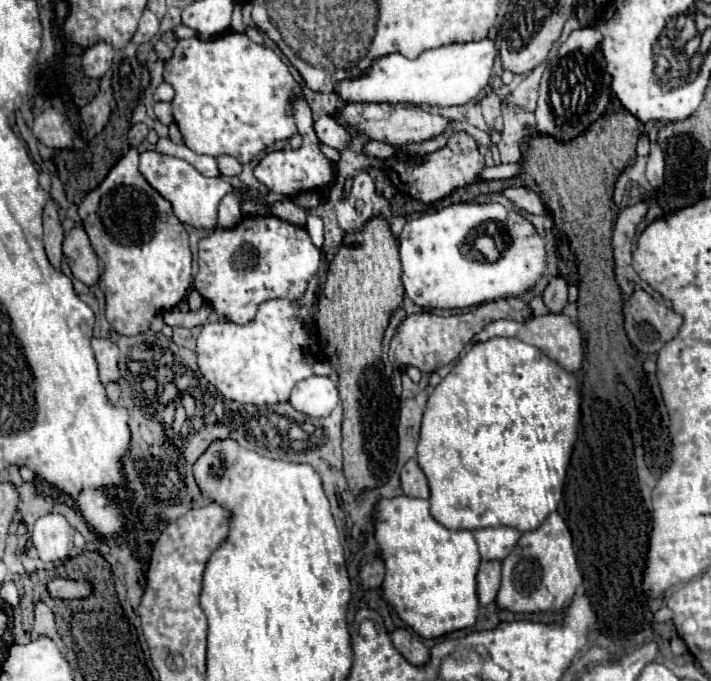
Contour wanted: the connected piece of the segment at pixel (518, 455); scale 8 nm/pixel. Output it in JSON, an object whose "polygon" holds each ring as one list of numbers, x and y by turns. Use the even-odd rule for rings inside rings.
{"polygon":[[493,337,485,343,475,343,469,353,465,353,457,365,449,371,449,375,435,387,427,401,427,409,423,415,421,425,421,437,417,445,417,461,423,469,427,483,431,483,431,515,437,523,441,523,447,529,485,529,489,525,513,525,513,529,533,531,545,521,545,517,556,511,563,497,563,488,567,469,573,452,573,443,577,439,577,425,579,425,579,383,573,373,567,373,563,367,559,367,555,361,551,361,545,353,541,353,537,347,523,343,519,339,507,339,507,337]]}

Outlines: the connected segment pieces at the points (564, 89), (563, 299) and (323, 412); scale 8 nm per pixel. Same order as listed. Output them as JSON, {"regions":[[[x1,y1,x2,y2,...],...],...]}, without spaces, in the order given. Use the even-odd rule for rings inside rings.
{"regions":[[[583,27,569,35,569,39,559,47,557,59,547,63,541,79,537,115,537,133,553,135,555,139,573,139,583,133,593,121,597,121,607,109,611,79,605,73,605,59,599,51,601,33,595,27]],[[561,277,551,281,543,291,543,301,551,313,561,313,567,305,567,283]],[[309,377,293,387,289,403,309,417,327,417,339,403,337,385,329,377]]]}

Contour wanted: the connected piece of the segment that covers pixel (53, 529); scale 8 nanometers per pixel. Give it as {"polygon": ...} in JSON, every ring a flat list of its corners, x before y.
{"polygon":[[47,513,37,519,33,529,33,545,43,561,57,561,69,555,73,531,67,519,59,513]]}

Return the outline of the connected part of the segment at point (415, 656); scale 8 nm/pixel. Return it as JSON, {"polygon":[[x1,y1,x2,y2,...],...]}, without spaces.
{"polygon":[[395,629,391,633,391,641,395,645,395,649,413,665,423,665,429,659,429,649,425,647,425,643,419,637,413,637,413,633,409,633,407,629]]}

